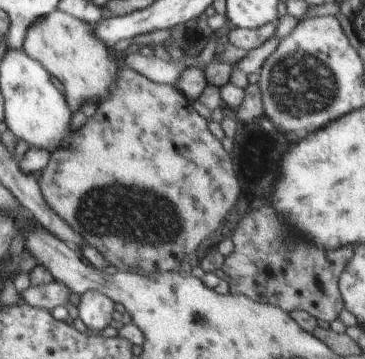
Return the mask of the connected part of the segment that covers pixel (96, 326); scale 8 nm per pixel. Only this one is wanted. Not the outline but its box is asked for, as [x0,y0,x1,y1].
[77,291,118,331]

